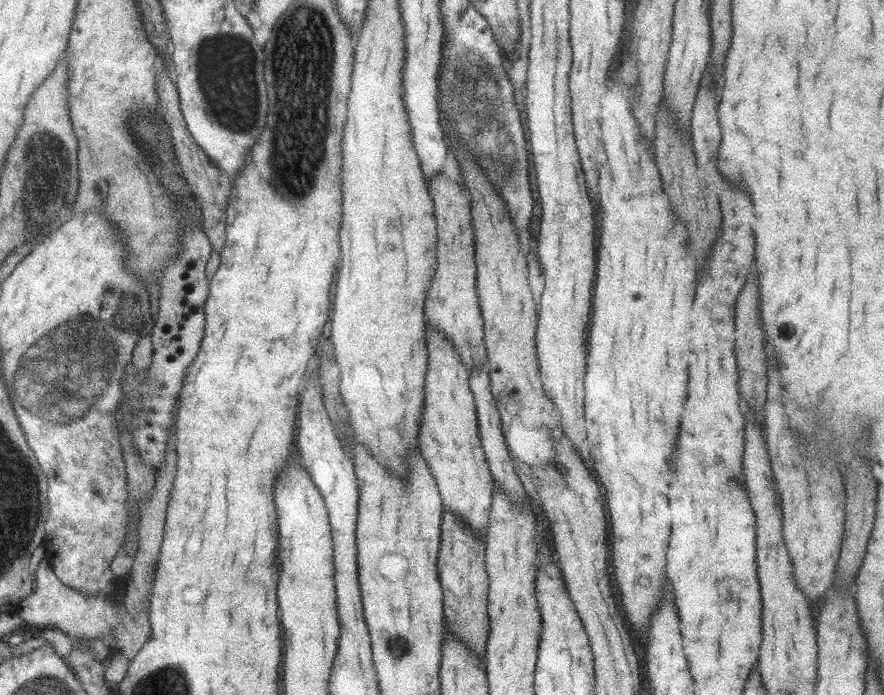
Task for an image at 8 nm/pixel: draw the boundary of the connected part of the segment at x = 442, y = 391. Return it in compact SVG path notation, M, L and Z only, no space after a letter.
M428 322L428 351L429 370L425 383L425 412L421 420L421 432L419 432L419 447L427 464L436 478L441 498L446 511L462 518L462 521L472 528L477 538L484 538L485 527L488 525L489 513L492 504L492 488L495 485L492 472L488 470L487 459L484 457L484 449L480 446L479 420L476 419L476 402L473 398L471 387L468 385L469 368L465 366L456 348L441 331L429 329Z

